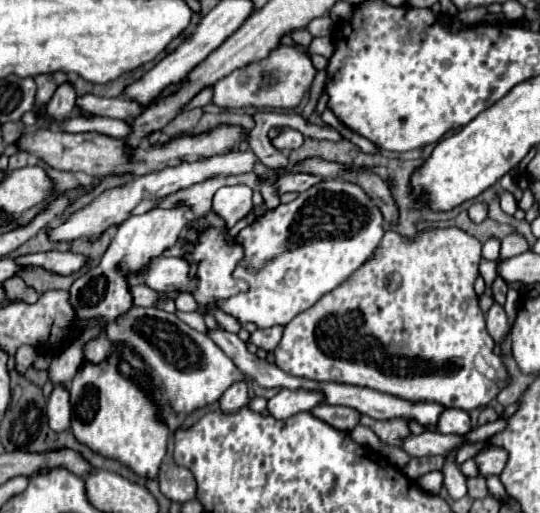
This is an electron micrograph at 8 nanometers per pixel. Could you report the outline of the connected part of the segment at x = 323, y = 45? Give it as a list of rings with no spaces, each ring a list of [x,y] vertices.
[[[331,36],[314,37],[308,49],[311,54],[319,54],[328,59],[333,54],[335,42]]]

